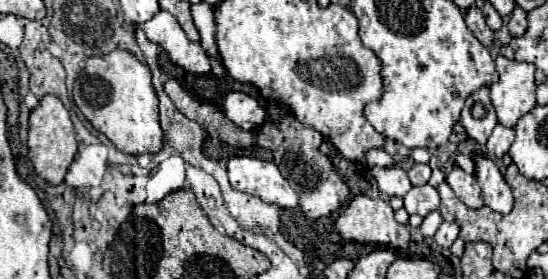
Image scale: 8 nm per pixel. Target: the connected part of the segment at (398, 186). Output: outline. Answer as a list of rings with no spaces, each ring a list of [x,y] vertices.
[[[398,165],[396,167],[388,167],[388,169],[372,167],[370,173],[378,181],[380,191],[386,193],[388,197],[394,197],[394,195],[396,197],[404,197],[412,189],[412,183],[410,183],[406,171],[400,169]]]

